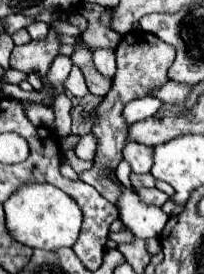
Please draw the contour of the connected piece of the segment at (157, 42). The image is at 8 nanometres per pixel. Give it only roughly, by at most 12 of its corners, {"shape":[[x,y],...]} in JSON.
{"shape":[[131,31],[117,75],[91,113],[93,169],[79,175],[113,205],[121,185],[101,175],[127,143],[123,109],[169,81],[175,49]]}

